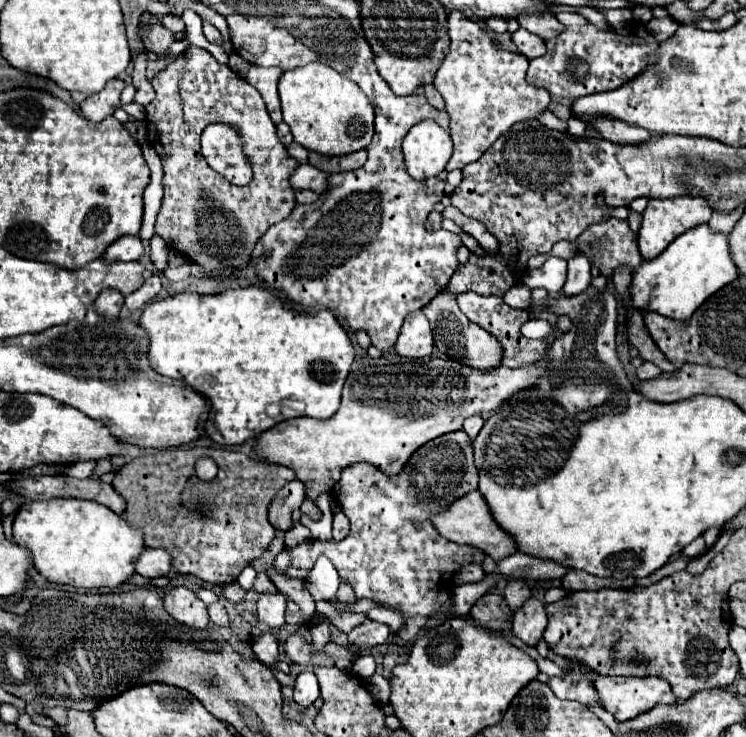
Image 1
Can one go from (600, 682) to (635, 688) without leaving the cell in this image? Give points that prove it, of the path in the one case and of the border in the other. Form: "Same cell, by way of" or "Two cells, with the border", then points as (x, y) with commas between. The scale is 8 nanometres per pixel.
Same cell, by way of (619, 689)

